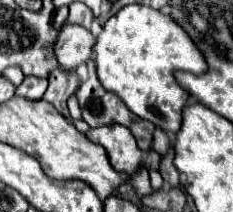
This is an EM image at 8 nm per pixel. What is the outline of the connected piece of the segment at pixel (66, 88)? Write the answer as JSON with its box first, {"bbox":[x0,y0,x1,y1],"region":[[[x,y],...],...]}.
{"bbox":[44,69,80,117],"region":[[[54,69],[48,77],[48,91],[44,95],[46,101],[50,101],[64,117],[68,117],[68,107],[66,107],[66,99],[76,93],[80,85],[80,77],[74,73],[66,73],[64,69]]]}

